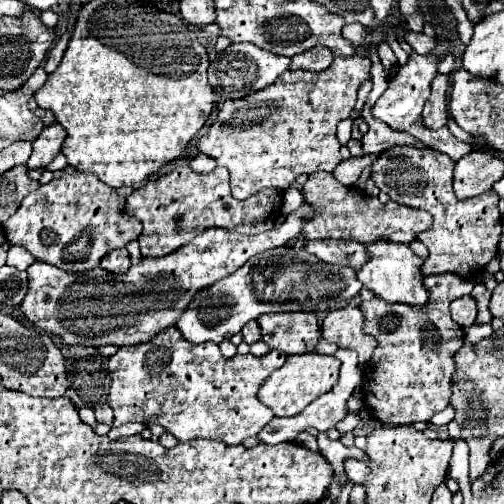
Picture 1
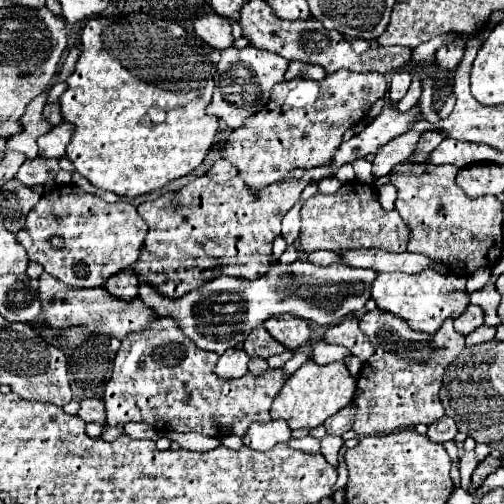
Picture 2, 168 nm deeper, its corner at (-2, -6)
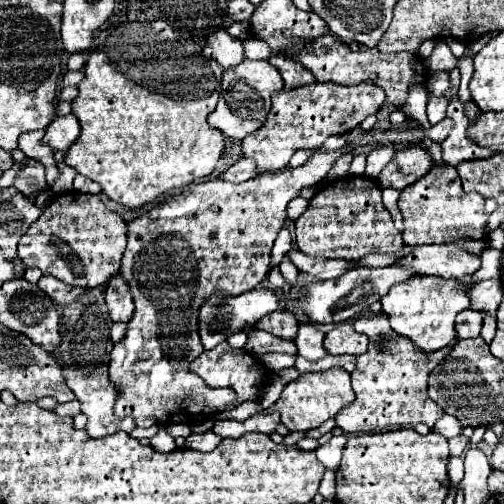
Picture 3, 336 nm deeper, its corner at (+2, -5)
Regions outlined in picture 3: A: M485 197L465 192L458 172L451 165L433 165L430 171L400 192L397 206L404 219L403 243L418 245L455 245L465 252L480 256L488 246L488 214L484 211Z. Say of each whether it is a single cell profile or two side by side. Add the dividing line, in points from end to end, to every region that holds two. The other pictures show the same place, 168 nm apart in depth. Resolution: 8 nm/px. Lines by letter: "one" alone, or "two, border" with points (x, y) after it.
A: one

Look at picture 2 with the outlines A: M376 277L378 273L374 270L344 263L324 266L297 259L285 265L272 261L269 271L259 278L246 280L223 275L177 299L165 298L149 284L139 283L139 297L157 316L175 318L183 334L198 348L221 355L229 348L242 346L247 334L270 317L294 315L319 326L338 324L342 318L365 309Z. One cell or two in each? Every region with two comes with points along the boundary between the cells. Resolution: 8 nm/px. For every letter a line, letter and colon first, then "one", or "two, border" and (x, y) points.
A: one

